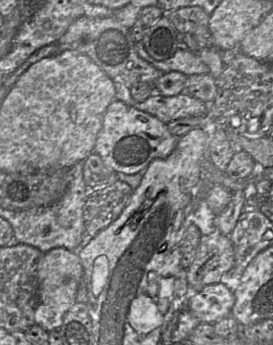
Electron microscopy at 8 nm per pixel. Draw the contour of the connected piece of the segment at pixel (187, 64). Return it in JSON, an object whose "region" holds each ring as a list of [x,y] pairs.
{"region":[[[136,42],[136,50],[139,56],[163,73],[181,72],[186,76],[193,74],[208,74],[209,67],[205,64],[198,53],[193,53],[187,49],[178,49],[169,59],[158,61],[153,59],[146,51],[143,43]]]}

